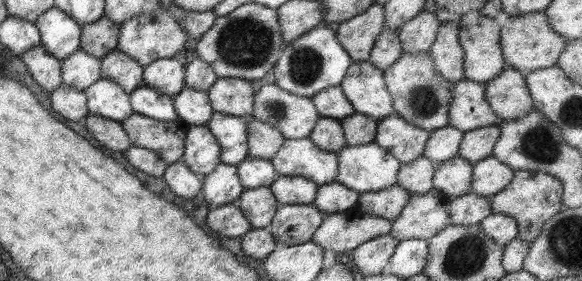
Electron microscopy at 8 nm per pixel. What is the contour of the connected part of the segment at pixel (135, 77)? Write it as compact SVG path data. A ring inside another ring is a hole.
M114 49L100 60L100 78L116 83L125 93L144 85L143 66Z

